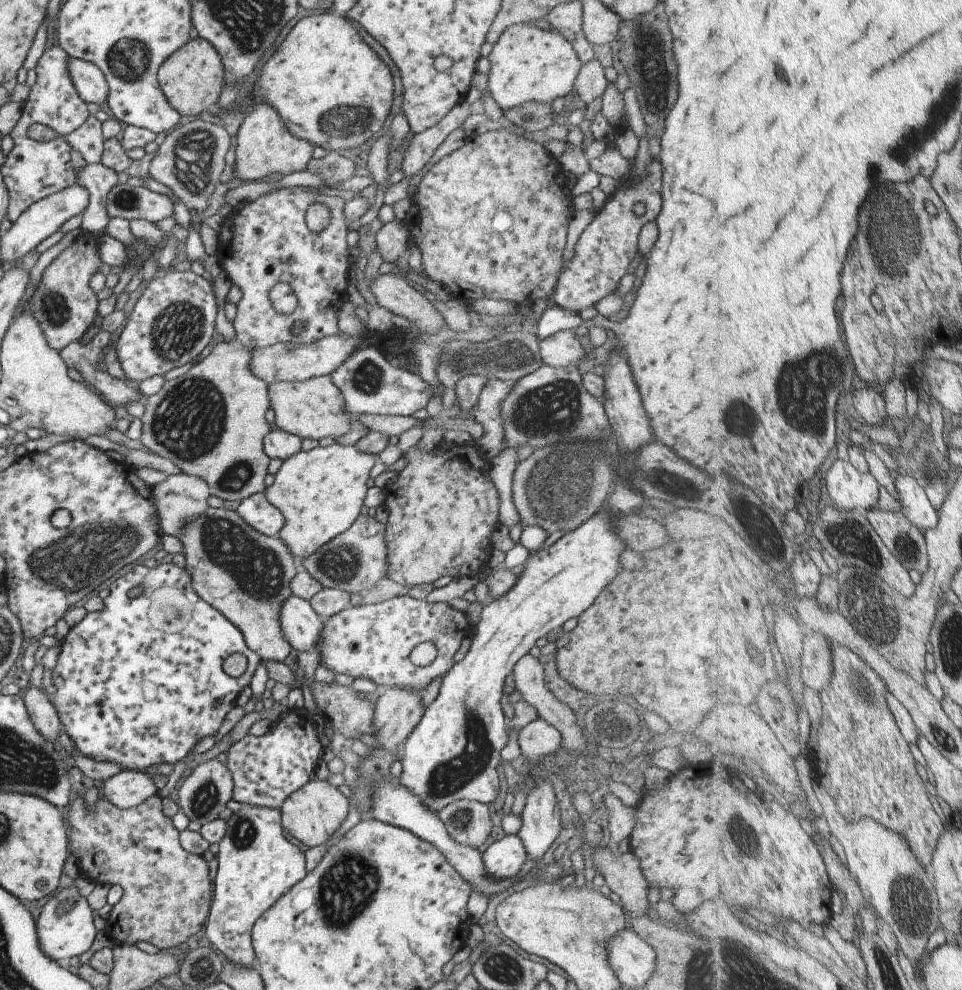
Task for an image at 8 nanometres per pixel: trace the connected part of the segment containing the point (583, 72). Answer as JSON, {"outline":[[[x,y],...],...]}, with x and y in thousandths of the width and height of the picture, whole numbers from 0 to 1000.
{"outline":[[[616,59],[613,63],[603,67],[596,89],[601,96],[602,102],[609,107],[626,97],[630,84],[627,69]]]}

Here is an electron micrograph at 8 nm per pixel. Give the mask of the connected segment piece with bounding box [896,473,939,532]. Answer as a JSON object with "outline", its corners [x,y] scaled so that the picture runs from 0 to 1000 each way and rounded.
{"outline":[[[939,478],[931,483],[931,491],[937,503],[937,517],[954,533],[960,535],[957,537],[973,533],[976,528],[975,516],[964,503],[959,491],[951,483]]]}

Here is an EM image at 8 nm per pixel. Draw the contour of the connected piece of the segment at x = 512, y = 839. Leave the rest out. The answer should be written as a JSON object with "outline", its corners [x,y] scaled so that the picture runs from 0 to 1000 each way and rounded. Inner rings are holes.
{"outline":[[[525,843],[521,848],[505,852],[499,867],[503,885],[508,890],[522,891],[535,886],[548,865],[536,843]]]}

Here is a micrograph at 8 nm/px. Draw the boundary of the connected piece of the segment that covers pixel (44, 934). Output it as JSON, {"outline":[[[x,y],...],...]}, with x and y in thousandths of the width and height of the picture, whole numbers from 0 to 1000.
{"outline":[[[76,893],[72,897],[53,903],[47,914],[43,916],[37,930],[38,951],[43,961],[57,972],[70,973],[76,966],[82,966],[93,959],[99,949],[97,921],[86,907],[80,902]]]}

